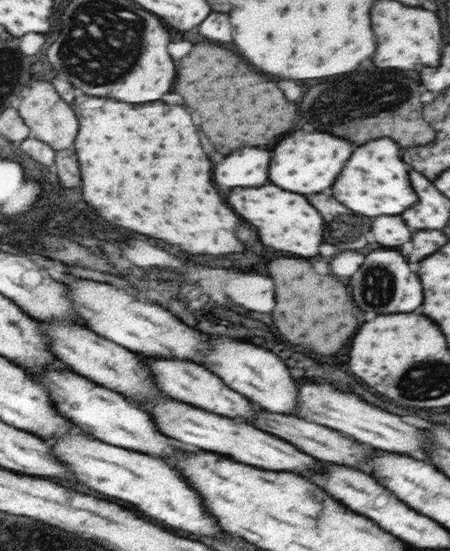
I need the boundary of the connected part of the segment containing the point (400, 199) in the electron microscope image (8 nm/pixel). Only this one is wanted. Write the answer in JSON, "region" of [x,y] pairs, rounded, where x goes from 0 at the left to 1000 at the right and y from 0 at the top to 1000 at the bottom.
{"region":[[[833,252],[793,267],[789,281],[780,281],[780,296],[771,296],[771,310],[762,310],[762,325],[753,325],[736,347],[753,368],[811,394],[887,390],[927,368],[927,358],[909,339],[904,299],[887,289],[887,267],[869,252]]]}

